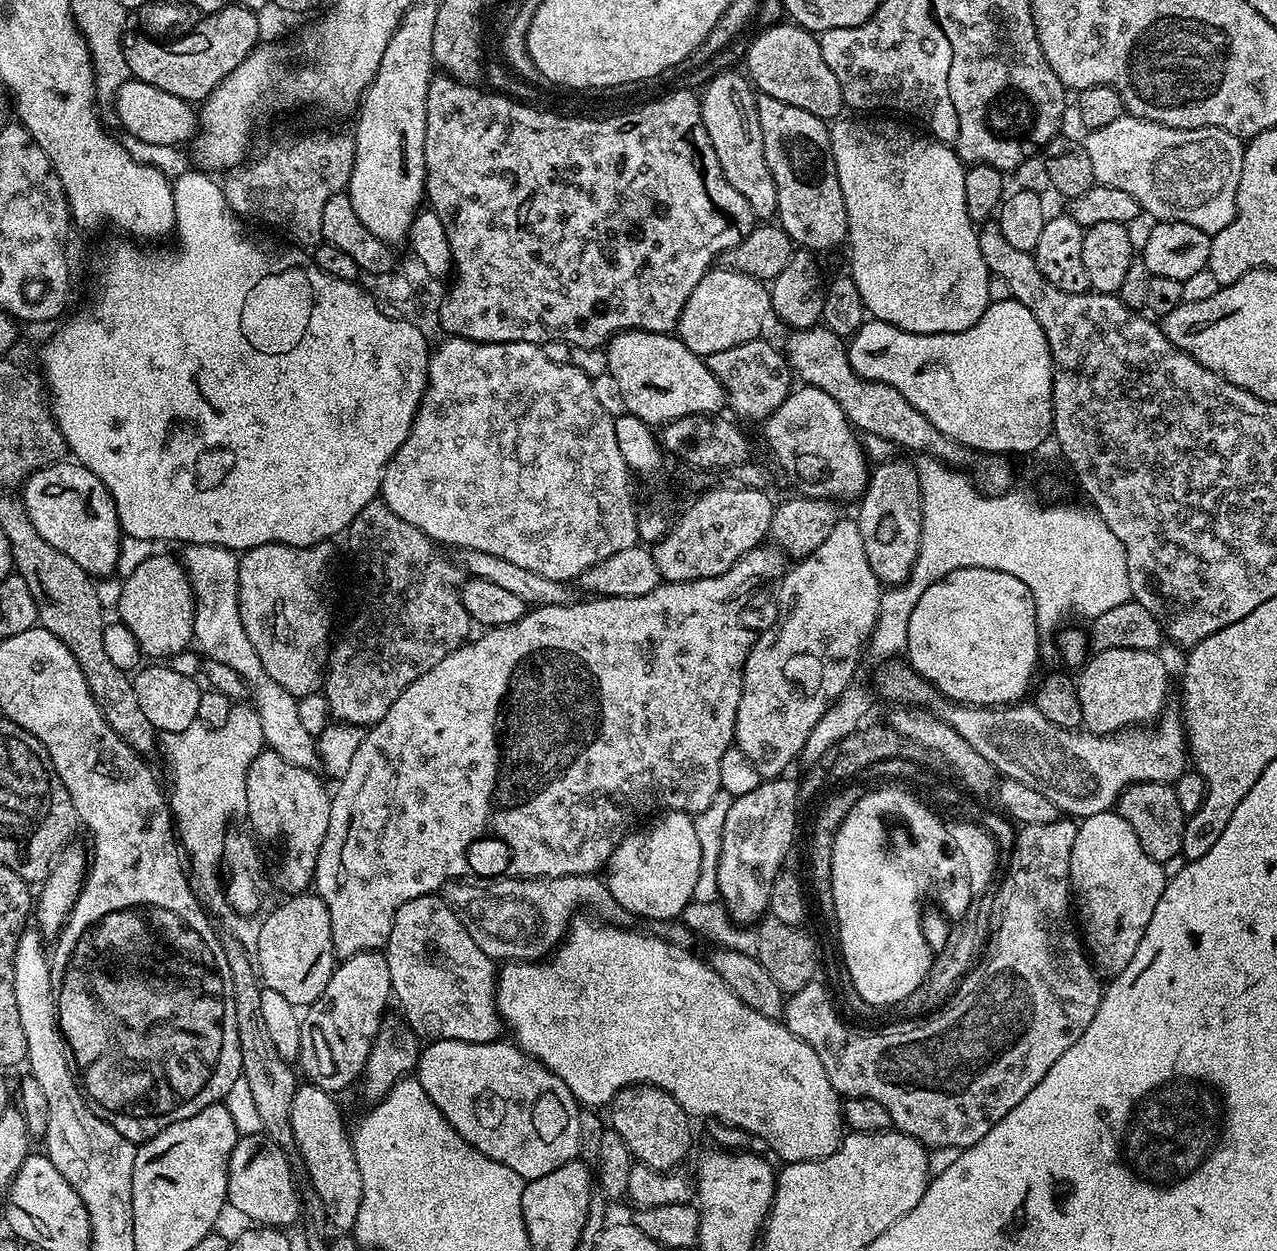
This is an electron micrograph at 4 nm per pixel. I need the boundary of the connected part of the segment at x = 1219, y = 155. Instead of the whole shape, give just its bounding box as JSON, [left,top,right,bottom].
[1082,114,1244,234]

